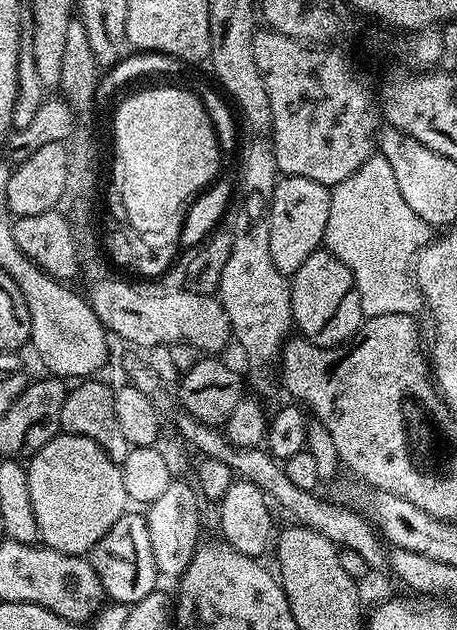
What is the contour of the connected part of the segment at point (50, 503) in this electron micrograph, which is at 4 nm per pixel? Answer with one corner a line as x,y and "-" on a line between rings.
60,433
52,437
26,464
29,477
29,497
33,501
33,514
37,517
39,538
46,546
66,555
86,556
117,525
122,515
128,514
129,500
121,482
121,469
100,447
80,435

